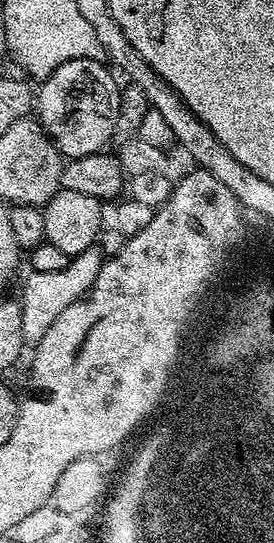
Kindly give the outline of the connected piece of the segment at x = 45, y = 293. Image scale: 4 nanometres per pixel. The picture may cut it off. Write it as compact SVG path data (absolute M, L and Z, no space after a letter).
M92 247L83 253L74 256L68 266L57 273L43 273L33 271L25 281L22 295L19 295L21 312L23 313L23 335L28 346L35 347L43 339L43 334L51 329L51 324L67 309L68 305L77 303L84 298L94 281L98 279L101 267L104 263L104 256Z

